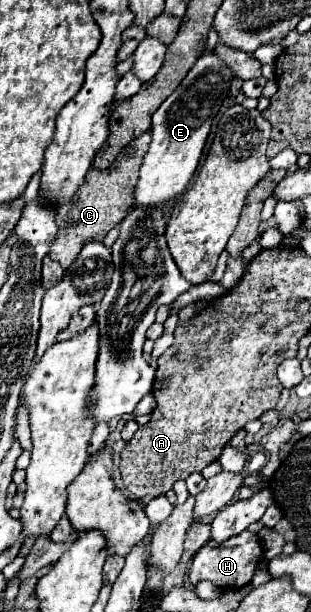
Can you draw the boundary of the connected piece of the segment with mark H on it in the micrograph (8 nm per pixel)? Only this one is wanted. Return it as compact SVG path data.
M242 531L242 535L230 537L224 545L212 545L212 541L202 545L192 559L188 577L190 577L192 585L198 585L200 581L210 581L224 591L226 589L240 589L250 583L260 559L262 559L262 545L260 545L256 533Z

